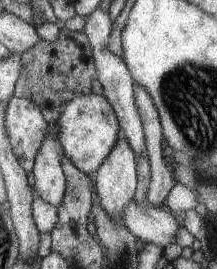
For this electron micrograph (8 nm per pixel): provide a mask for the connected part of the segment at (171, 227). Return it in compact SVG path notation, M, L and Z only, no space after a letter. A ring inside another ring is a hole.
M134 199L126 204L120 220L137 239L161 249L174 242L174 234L180 228L173 214L163 205L140 206Z

